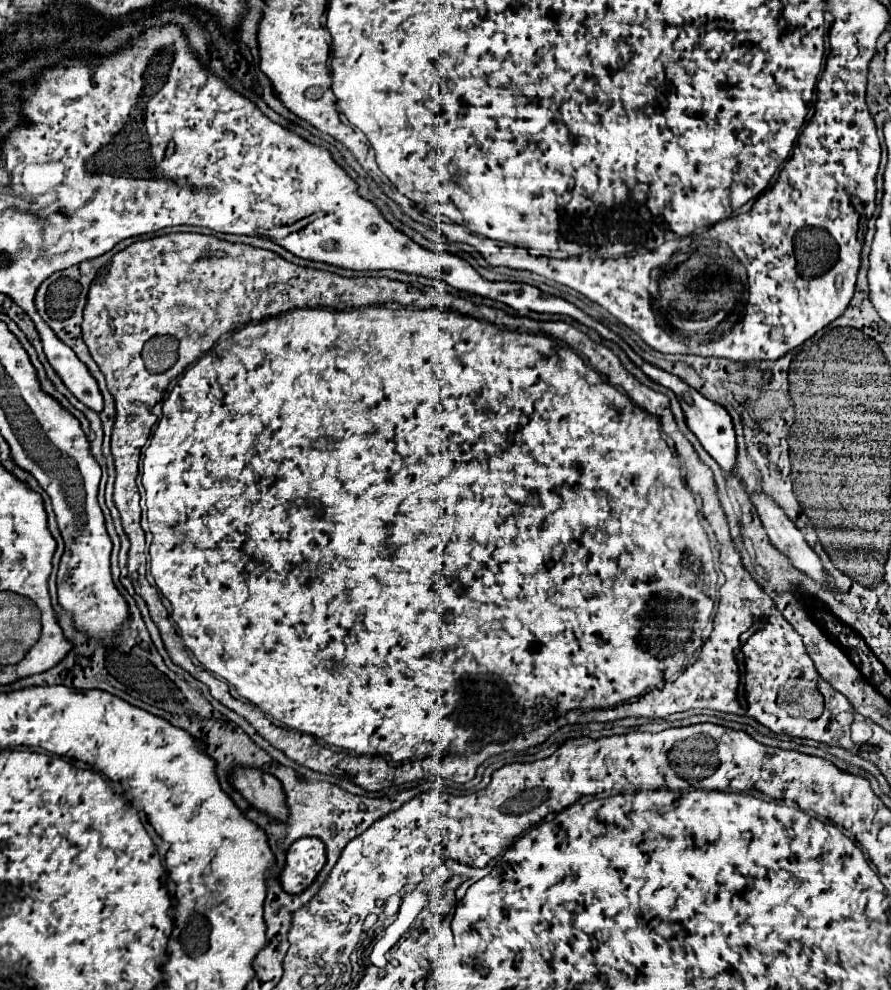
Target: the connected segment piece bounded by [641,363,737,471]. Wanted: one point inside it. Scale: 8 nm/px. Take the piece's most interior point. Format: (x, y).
(710, 423)

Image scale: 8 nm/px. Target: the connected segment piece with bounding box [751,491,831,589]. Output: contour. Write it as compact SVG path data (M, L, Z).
M763 491L753 493L753 495L751 495L751 501L753 501L753 505L757 507L757 513L759 513L759 517L761 517L761 523L763 523L763 527L765 527L765 531L767 531L769 541L773 543L773 547L775 547L777 551L781 551L783 555L787 555L797 569L801 569L803 573L807 573L809 577L813 577L815 581L821 581L823 585L827 585L827 587L831 589L829 579L827 579L827 575L825 575L825 571L823 571L823 567L821 567L821 559L819 559L817 553L807 545L807 541L803 539L801 531L799 531L799 529L793 525L793 521L783 513L783 509L781 509L771 497L767 497Z

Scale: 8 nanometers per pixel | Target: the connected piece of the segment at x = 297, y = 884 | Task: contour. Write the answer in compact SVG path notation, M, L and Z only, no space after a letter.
M301 837L291 845L285 857L285 867L279 875L281 887L287 893L305 891L325 865L325 845L315 837Z

